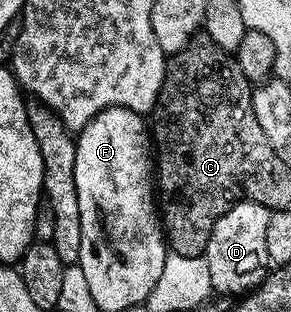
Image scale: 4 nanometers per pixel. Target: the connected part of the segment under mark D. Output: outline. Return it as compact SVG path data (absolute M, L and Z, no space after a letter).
M244 200L230 206L215 221L205 257L209 264L209 276L206 281L211 283L212 291L216 295L243 296L263 283L269 273L265 252L265 227L269 225L270 215L271 211L261 204Z

